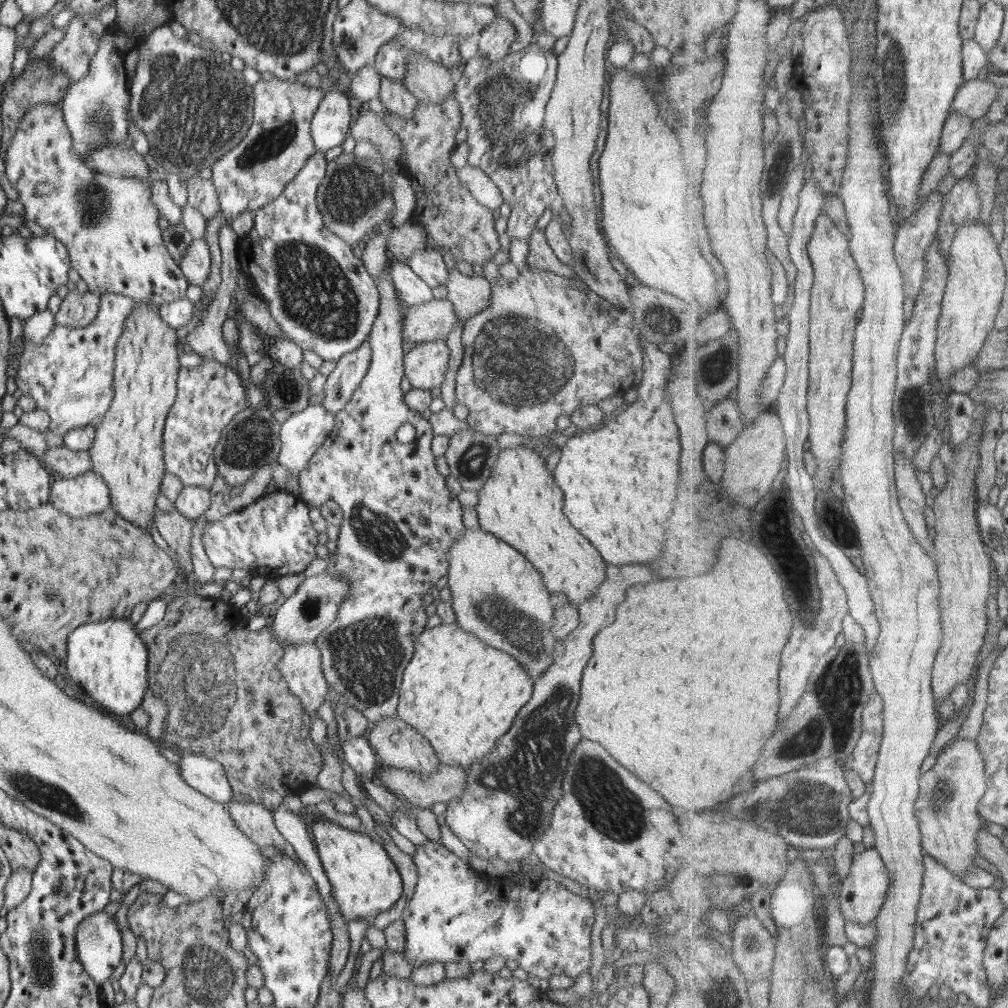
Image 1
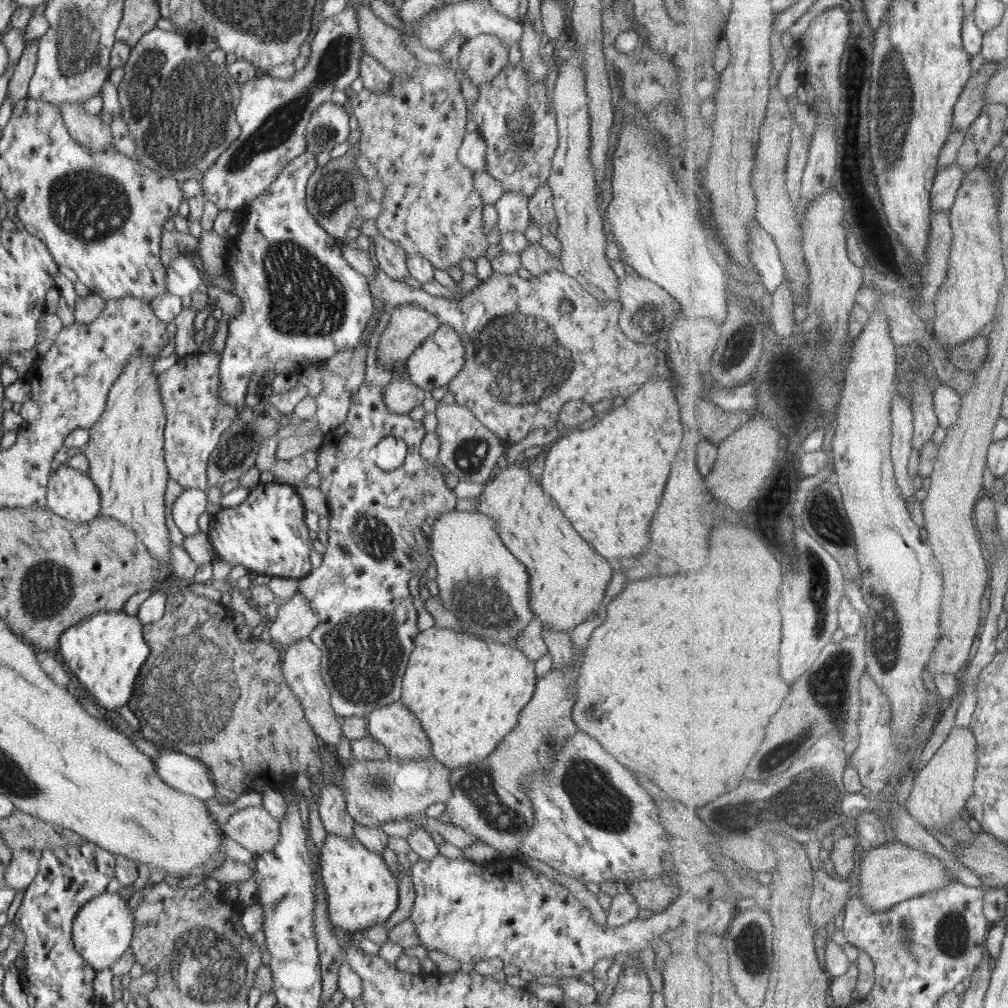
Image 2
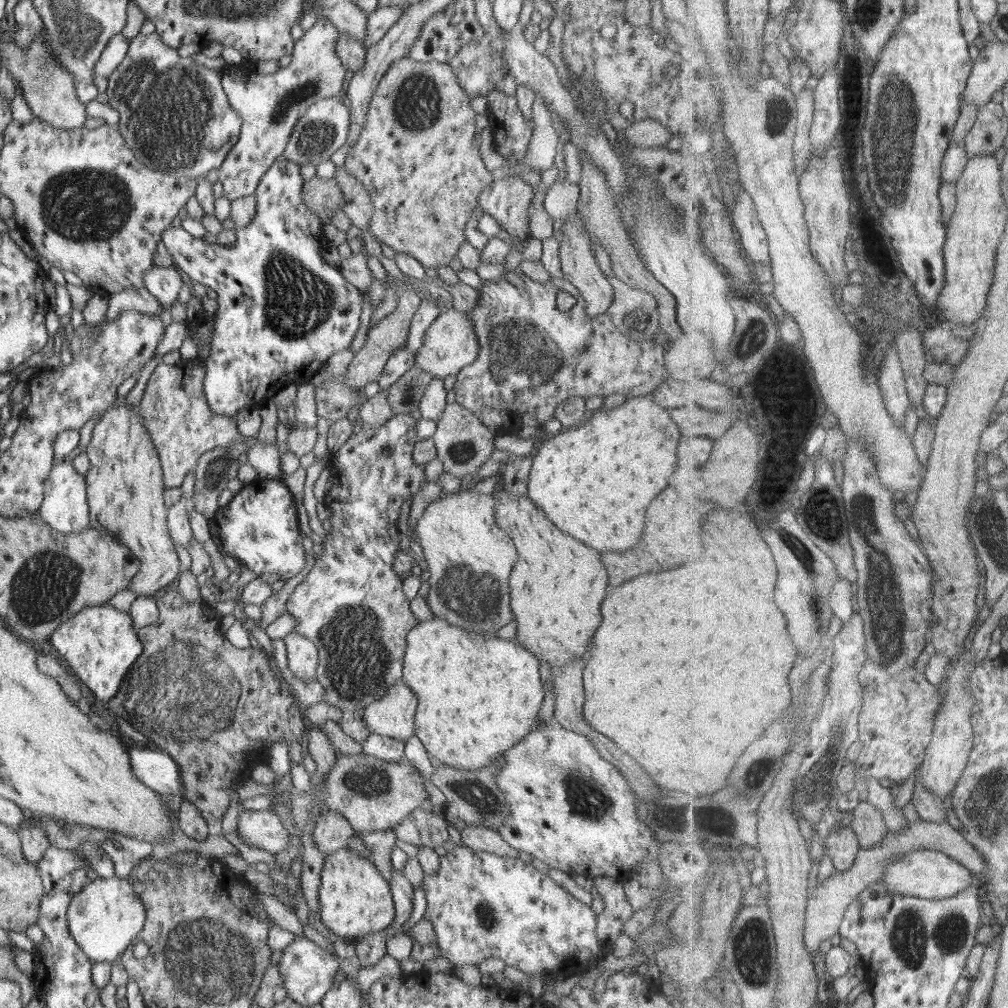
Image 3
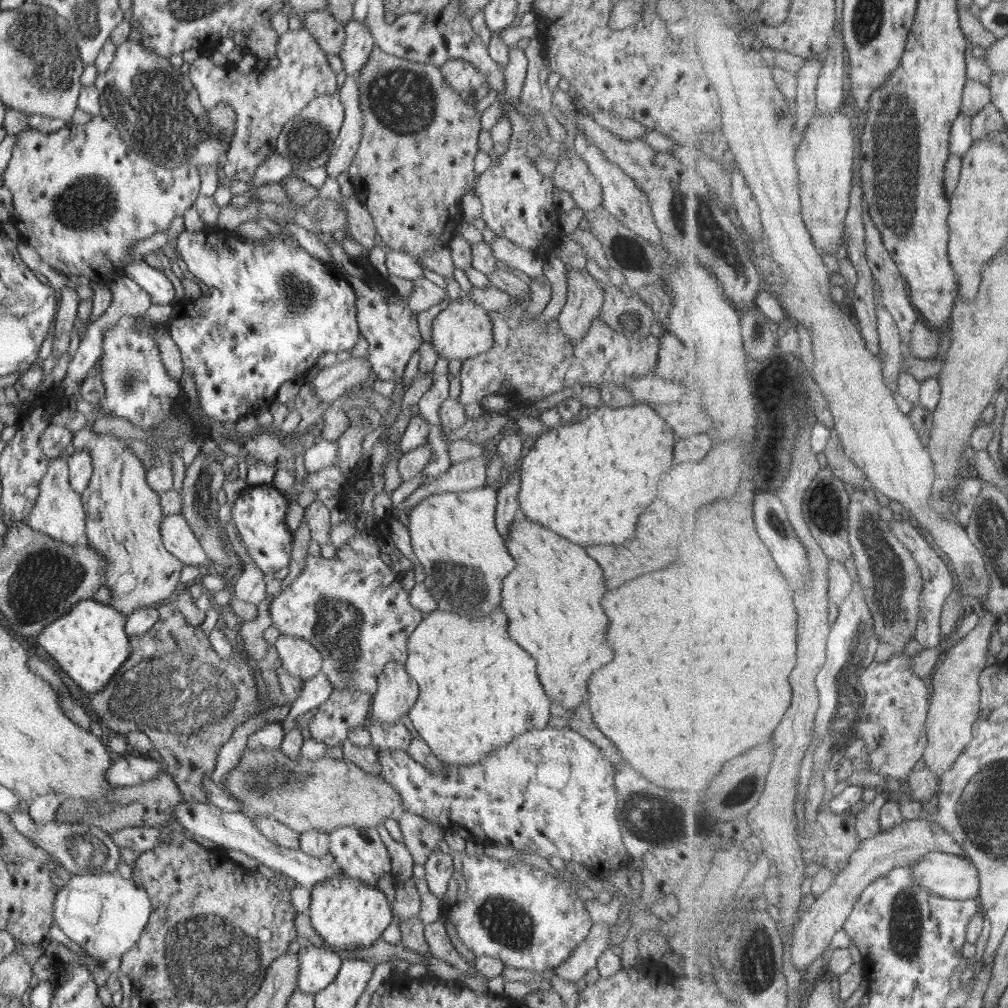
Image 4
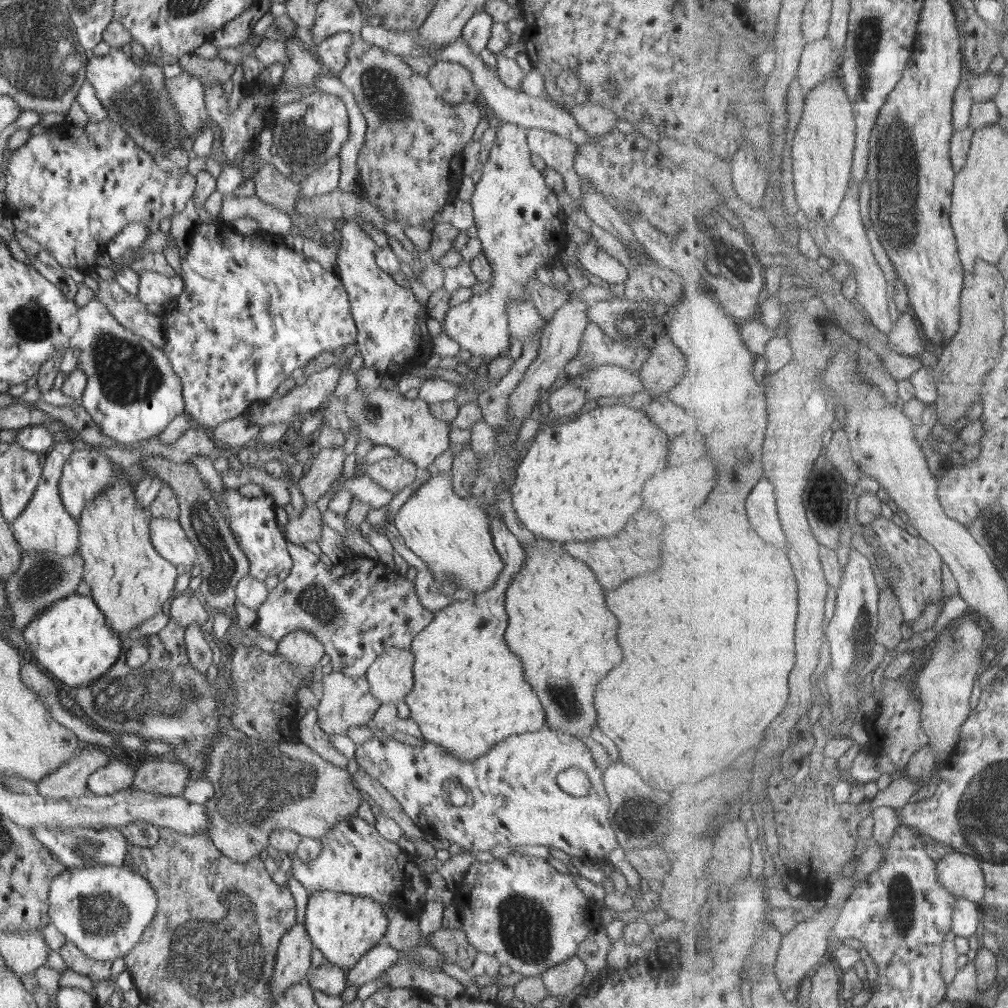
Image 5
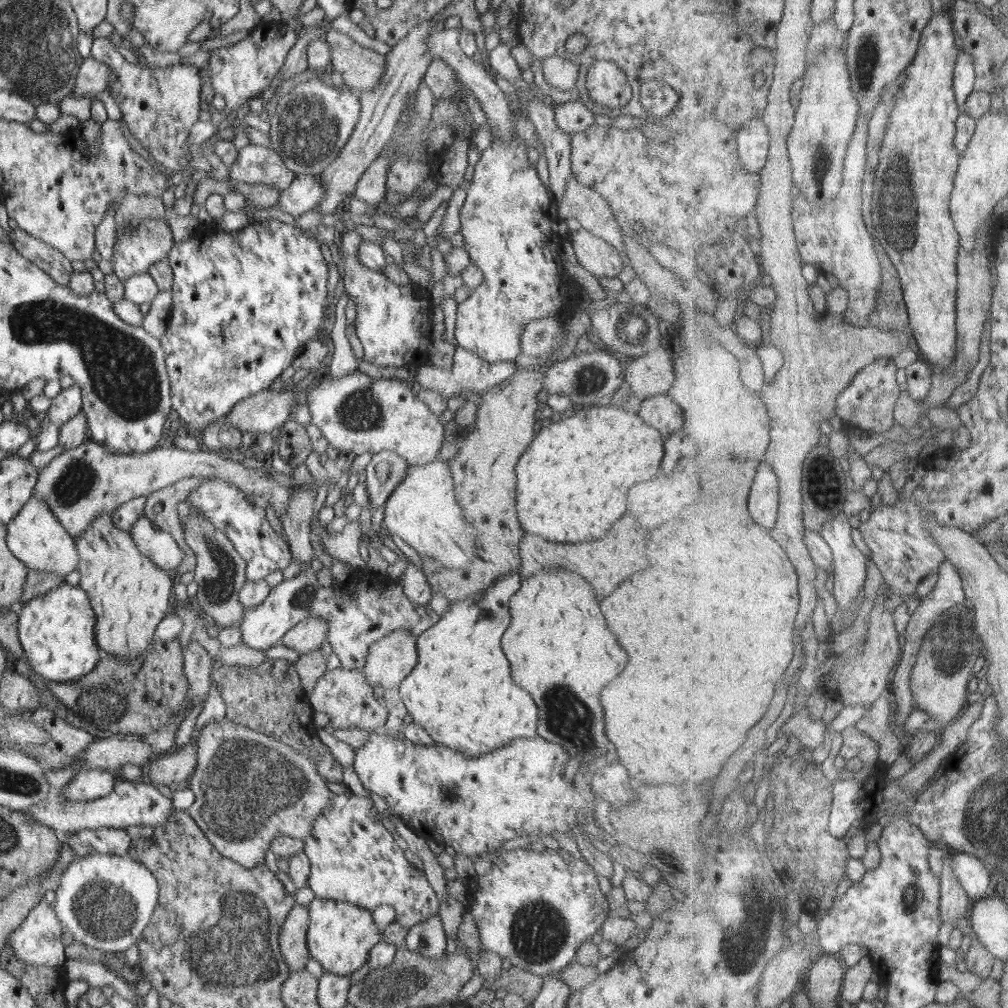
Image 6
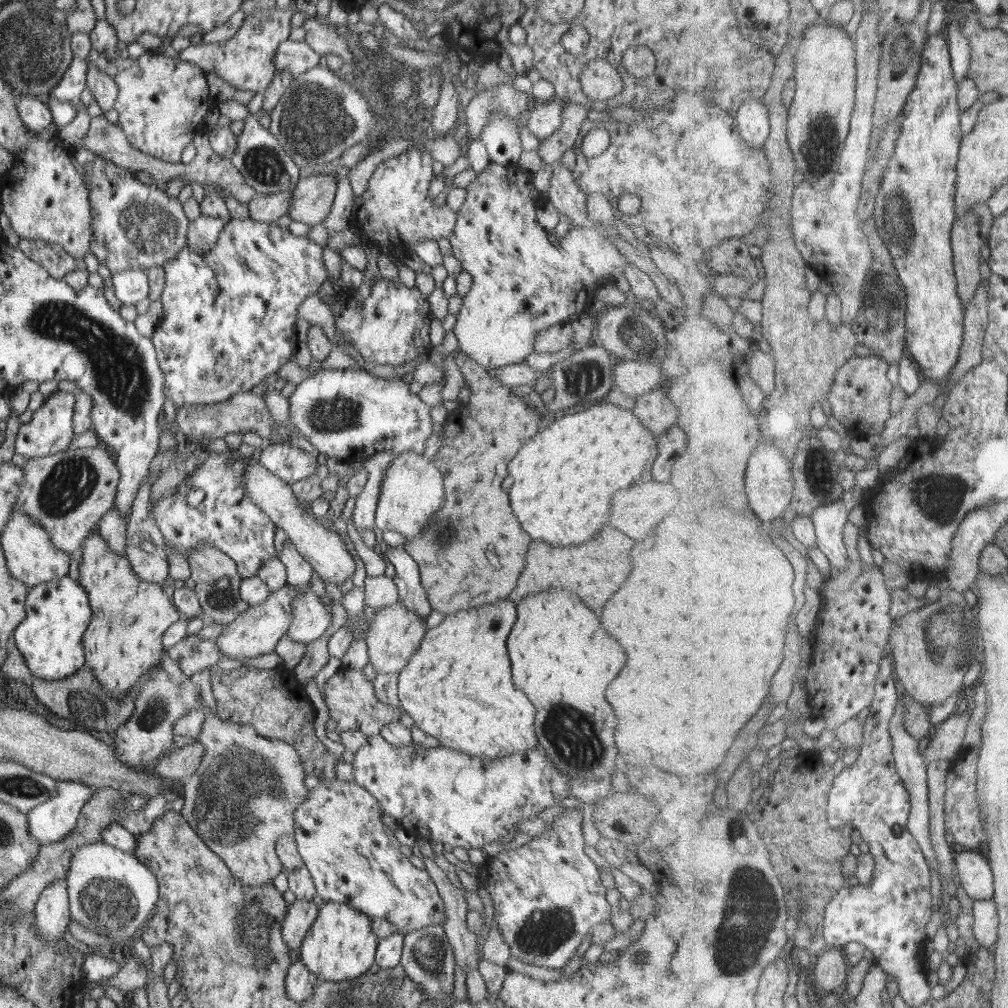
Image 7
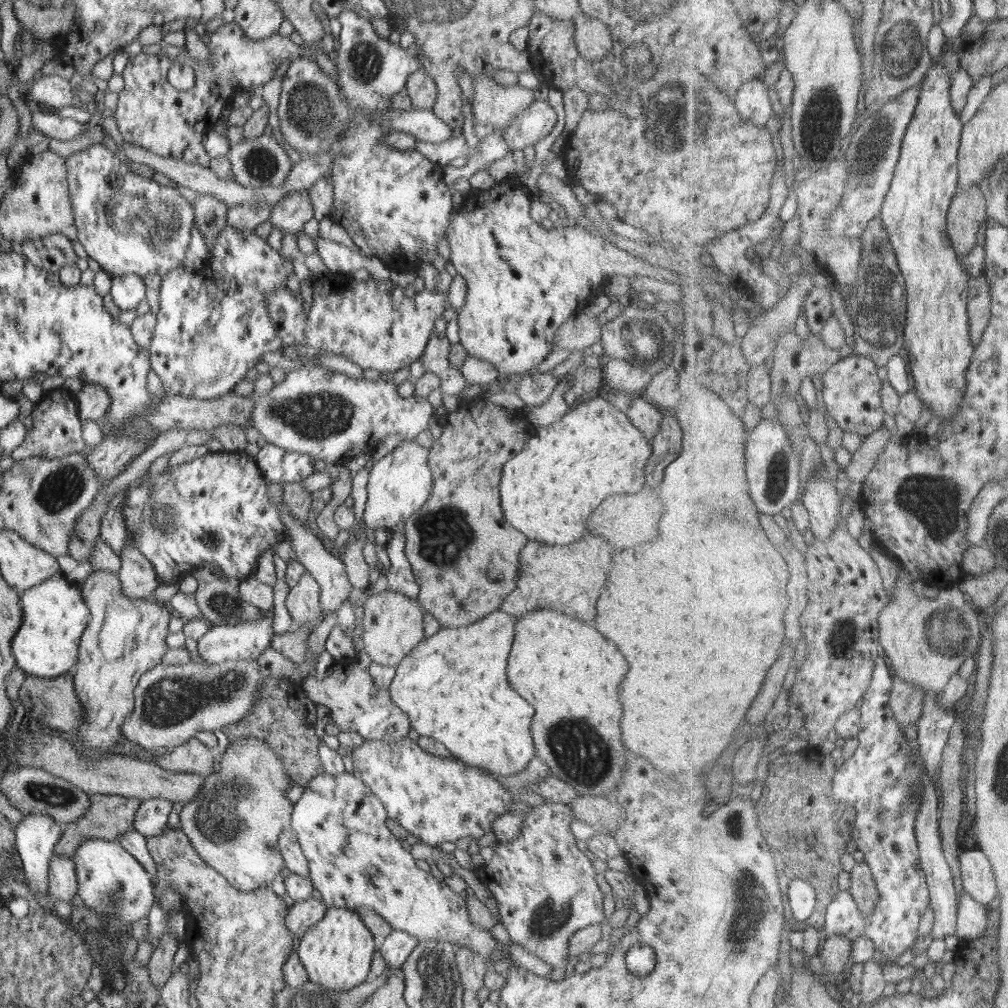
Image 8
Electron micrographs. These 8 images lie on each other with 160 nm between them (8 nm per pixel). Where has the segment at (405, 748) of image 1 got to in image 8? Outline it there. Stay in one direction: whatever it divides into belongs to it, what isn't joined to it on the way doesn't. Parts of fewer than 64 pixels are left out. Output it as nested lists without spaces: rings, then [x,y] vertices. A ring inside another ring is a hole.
[[[390,588],[369,596],[364,607],[363,647],[370,658],[387,670],[396,668],[400,661],[425,637],[423,609],[416,601]]]

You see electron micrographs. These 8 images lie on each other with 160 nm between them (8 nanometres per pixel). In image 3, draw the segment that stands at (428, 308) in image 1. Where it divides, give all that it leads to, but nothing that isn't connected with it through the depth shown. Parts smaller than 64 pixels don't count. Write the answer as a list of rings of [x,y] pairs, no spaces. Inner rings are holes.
[[[407,287],[407,290],[400,291],[397,307],[369,329],[367,332],[368,339],[364,343],[364,347],[355,353],[355,357],[352,359],[347,372],[345,372],[342,382],[346,383],[350,388],[362,390],[369,382],[378,380],[393,351],[405,346],[408,334],[410,334],[412,316],[416,314],[420,302],[421,298],[414,289]]]

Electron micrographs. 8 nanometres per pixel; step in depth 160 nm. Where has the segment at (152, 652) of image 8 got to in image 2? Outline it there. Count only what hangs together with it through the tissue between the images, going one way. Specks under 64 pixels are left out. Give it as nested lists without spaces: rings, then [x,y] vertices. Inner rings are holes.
[[[140,351],[130,357],[122,374],[110,389],[104,413],[100,416],[98,422],[92,426],[92,429],[89,430],[90,437],[84,453],[89,462],[87,475],[100,493],[100,517],[116,519],[130,528],[140,538],[149,554],[161,562],[163,573],[167,574],[171,573],[172,544],[165,515],[165,492],[169,480],[163,448],[166,418],[164,416],[164,406],[160,402],[160,389],[157,384],[159,375],[153,373],[153,368],[158,358],[160,356],[141,355]]]

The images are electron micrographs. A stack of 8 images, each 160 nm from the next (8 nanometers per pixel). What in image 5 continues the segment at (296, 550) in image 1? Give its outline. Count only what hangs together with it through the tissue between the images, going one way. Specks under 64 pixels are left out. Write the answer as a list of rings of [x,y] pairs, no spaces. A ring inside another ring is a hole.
[[[224,489],[223,495],[216,496],[215,499],[237,544],[248,557],[249,573],[253,577],[266,581],[270,577],[277,577],[282,570],[293,567],[293,560],[287,550],[287,541],[280,532],[276,520],[276,505],[270,496],[248,498],[236,489]]]

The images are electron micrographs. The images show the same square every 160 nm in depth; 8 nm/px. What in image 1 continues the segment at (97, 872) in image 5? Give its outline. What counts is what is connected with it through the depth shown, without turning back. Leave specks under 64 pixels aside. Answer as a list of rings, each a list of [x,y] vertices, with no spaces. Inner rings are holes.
[[[104,910],[92,914],[92,917],[88,917],[82,923],[78,924],[78,929],[75,934],[78,959],[84,967],[85,972],[99,986],[109,981],[108,978],[112,976],[112,972],[114,972],[114,969],[122,961],[124,939],[122,939],[122,934],[119,929],[120,927],[116,923],[115,916],[109,916]]]

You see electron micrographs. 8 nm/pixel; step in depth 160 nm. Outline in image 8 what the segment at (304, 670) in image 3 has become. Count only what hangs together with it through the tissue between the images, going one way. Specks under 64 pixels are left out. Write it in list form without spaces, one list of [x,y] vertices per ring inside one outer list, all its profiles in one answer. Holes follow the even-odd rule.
[[[308,572],[293,586],[287,597],[285,605],[290,613],[292,625],[295,629],[309,630],[310,632],[323,620],[320,606],[321,588],[318,581]]]

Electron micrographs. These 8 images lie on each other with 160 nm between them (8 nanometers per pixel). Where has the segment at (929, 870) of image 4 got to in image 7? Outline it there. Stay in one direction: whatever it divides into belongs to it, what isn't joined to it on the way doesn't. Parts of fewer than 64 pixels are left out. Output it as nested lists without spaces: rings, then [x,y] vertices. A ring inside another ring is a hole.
[[[961,849],[957,865],[960,882],[971,900],[992,900],[997,896],[995,870],[985,851]]]

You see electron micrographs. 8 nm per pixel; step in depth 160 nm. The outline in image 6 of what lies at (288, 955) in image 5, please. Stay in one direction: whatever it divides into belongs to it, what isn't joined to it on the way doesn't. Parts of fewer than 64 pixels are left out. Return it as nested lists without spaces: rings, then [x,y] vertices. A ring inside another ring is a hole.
[[[298,904],[290,910],[279,932],[278,951],[281,961],[286,962],[291,972],[302,970],[311,958],[307,948],[309,911]]]

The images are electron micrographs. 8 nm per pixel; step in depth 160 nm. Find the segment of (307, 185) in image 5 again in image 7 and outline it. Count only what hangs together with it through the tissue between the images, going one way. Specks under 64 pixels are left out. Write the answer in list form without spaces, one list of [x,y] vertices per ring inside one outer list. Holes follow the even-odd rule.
[[[284,191],[265,196],[257,192],[247,204],[250,218],[265,223],[276,223],[279,218],[287,215],[292,193],[292,191]]]

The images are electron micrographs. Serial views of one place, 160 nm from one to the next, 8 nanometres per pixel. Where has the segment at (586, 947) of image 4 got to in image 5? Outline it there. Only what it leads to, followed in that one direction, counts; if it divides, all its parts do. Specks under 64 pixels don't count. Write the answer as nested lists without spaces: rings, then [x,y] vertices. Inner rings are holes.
[[[581,951],[572,958],[568,958],[566,962],[545,970],[541,976],[547,988],[548,996],[566,996],[576,986],[582,984],[587,973],[586,962],[587,959]]]

